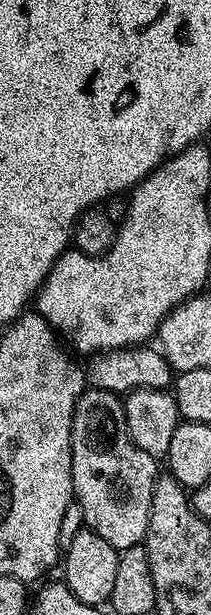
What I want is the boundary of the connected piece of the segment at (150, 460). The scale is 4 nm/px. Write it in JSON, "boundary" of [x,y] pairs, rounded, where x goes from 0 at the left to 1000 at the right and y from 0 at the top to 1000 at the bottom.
{"boundary":[[[408,631],[384,636],[336,696],[346,802],[384,821],[398,854],[564,898],[682,883],[725,787],[754,776],[749,746],[678,735],[611,714],[578,649],[521,634]]]}

